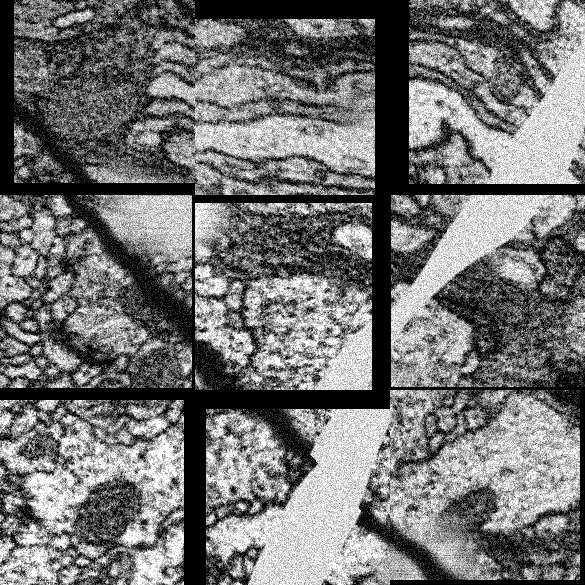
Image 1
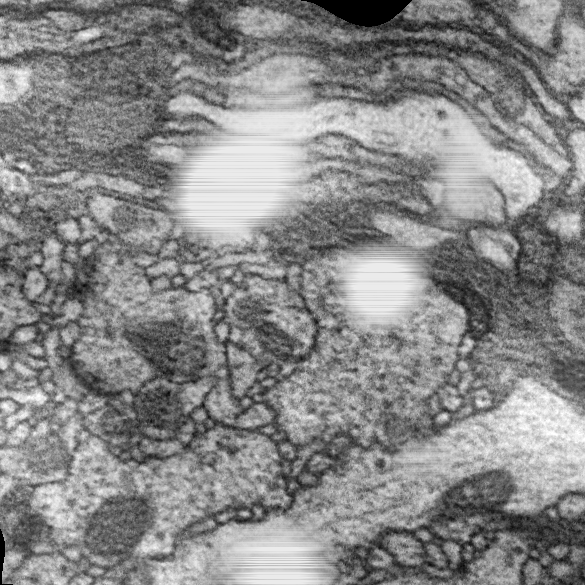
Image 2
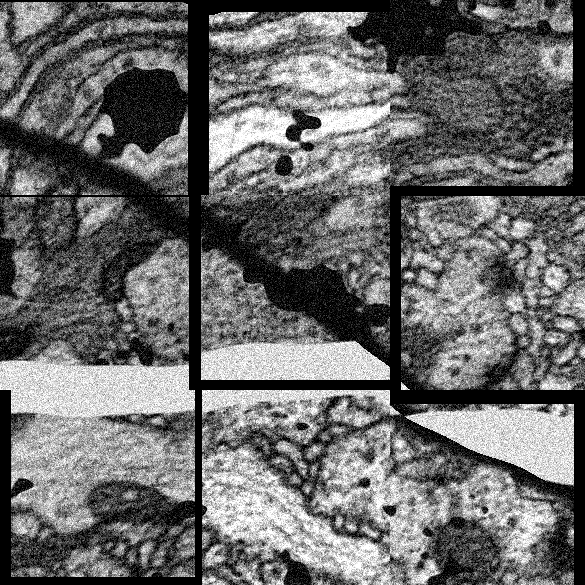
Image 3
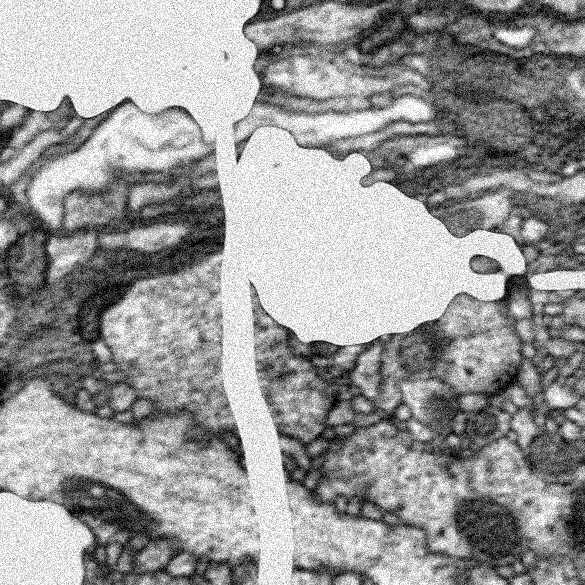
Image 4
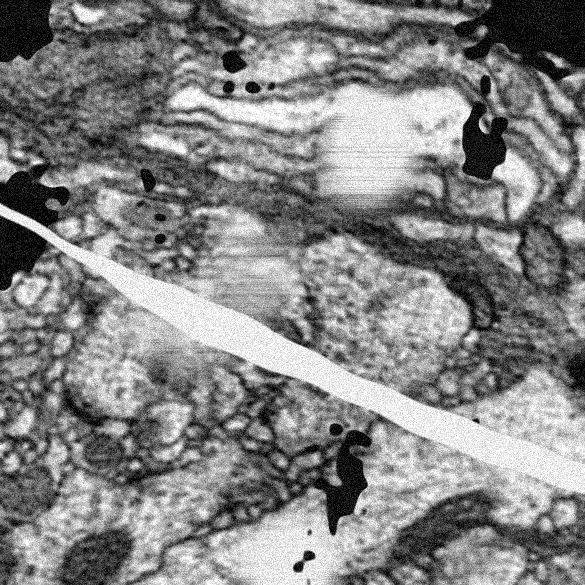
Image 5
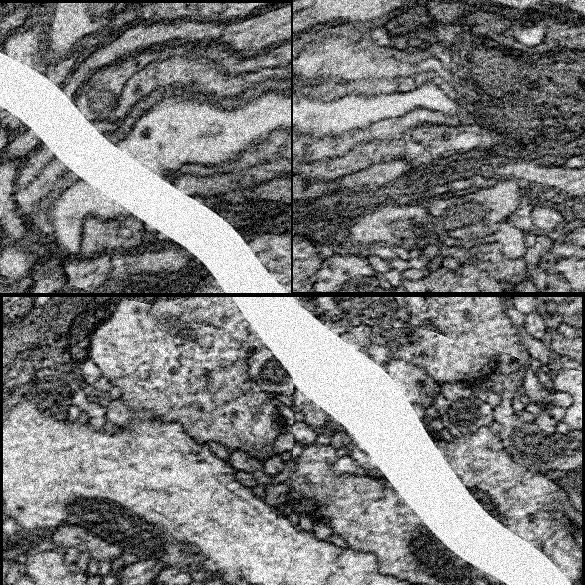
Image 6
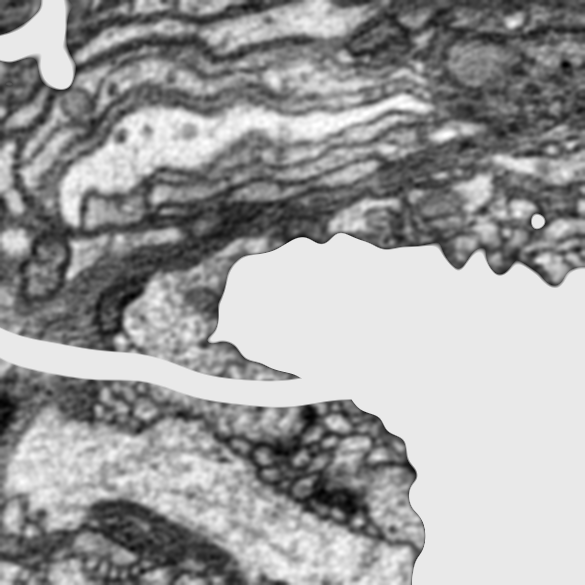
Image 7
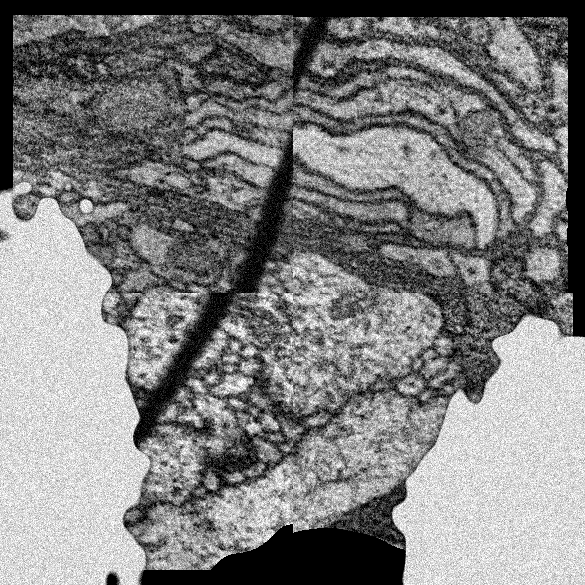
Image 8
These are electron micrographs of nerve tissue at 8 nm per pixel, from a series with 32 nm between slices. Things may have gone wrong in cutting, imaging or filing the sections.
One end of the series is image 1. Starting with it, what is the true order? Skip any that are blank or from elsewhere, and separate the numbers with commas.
1, 2, 3, 4, 5, 6, 7, 8

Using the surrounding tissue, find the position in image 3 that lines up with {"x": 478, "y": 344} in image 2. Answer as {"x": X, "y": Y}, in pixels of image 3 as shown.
{"x": 112, "y": 306}

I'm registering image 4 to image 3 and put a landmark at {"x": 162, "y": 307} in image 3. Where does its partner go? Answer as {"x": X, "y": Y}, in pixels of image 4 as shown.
{"x": 141, "y": 347}

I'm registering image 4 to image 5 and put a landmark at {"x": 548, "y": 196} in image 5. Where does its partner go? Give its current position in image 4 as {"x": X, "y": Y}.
{"x": 20, "y": 205}

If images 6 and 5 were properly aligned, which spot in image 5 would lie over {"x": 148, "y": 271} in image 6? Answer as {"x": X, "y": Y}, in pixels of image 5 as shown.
{"x": 439, "y": 241}

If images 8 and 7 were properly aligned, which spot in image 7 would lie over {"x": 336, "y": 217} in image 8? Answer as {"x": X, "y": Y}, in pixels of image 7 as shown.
{"x": 218, "y": 201}

